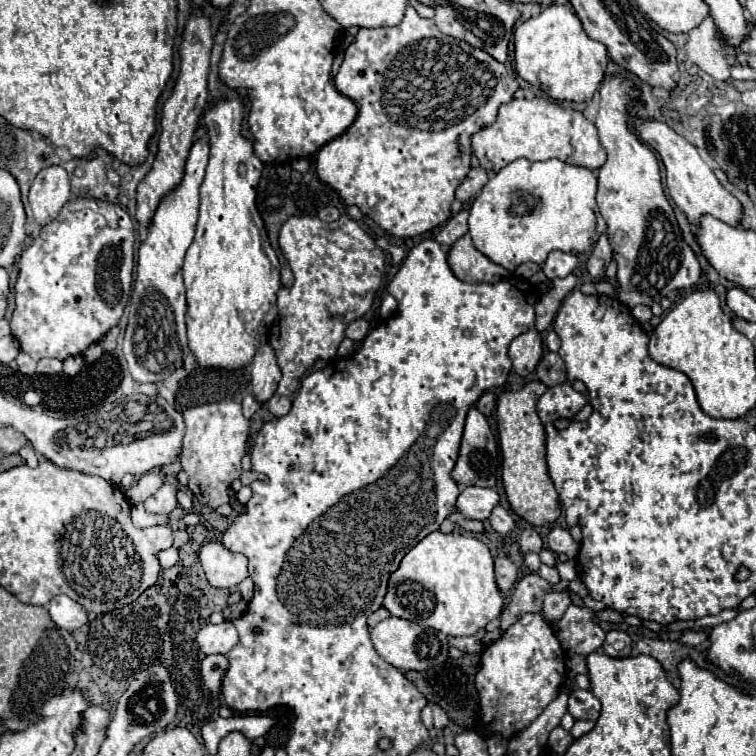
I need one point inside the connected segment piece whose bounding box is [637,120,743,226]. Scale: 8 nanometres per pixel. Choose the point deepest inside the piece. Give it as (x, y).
(694, 188)

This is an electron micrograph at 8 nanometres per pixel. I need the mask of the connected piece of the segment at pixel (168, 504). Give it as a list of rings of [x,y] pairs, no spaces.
[[[169,480],[163,482],[163,486],[145,500],[147,512],[171,512],[177,506],[177,486]]]

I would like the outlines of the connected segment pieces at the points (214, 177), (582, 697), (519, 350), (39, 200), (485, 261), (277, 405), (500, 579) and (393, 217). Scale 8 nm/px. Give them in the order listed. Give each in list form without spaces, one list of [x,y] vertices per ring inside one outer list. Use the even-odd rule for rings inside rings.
[[[213,98],[199,118],[199,126],[207,130],[209,164],[201,184],[201,206],[195,228],[195,240],[187,250],[183,278],[187,288],[187,336],[189,348],[203,368],[241,368],[249,364],[257,352],[259,336],[277,316],[275,298],[281,288],[277,252],[271,248],[265,222],[257,210],[255,196],[263,172],[263,162],[253,152],[253,142],[241,134],[245,102],[241,98]]]
[[[575,688],[569,696],[569,714],[575,720],[597,720],[601,712],[599,700],[589,692],[589,690],[579,690]]]
[[[535,328],[517,336],[509,346],[509,358],[513,362],[513,370],[519,376],[529,376],[537,368],[541,356],[543,356],[543,340]]]
[[[61,166],[43,168],[31,184],[29,204],[33,210],[33,220],[39,226],[51,224],[65,202],[71,198],[67,172]]]
[[[469,234],[459,238],[451,246],[447,254],[447,262],[453,274],[463,282],[497,282],[511,276],[505,268],[493,264],[487,256],[475,250]]]
[[[273,394],[271,400],[267,402],[267,408],[273,416],[285,416],[289,410],[291,410],[291,400],[285,398],[285,396],[279,396],[279,394]]]
[[[499,554],[495,558],[495,574],[497,574],[497,584],[501,592],[511,590],[517,582],[517,566],[509,560],[509,556]]]
[[[407,6],[399,26],[359,28],[355,42],[345,50],[335,88],[355,102],[357,118],[351,128],[319,150],[315,164],[319,178],[335,188],[345,204],[359,206],[387,234],[413,238],[451,218],[455,190],[471,168],[473,134],[495,122],[499,106],[513,100],[519,84],[487,52],[439,32],[433,20],[421,18],[413,6]]]

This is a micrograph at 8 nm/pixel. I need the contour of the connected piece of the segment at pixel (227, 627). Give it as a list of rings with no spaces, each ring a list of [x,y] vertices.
[[[223,622],[217,626],[215,624],[203,626],[195,640],[199,650],[205,656],[211,656],[211,654],[227,654],[239,642],[239,636],[231,622]]]

